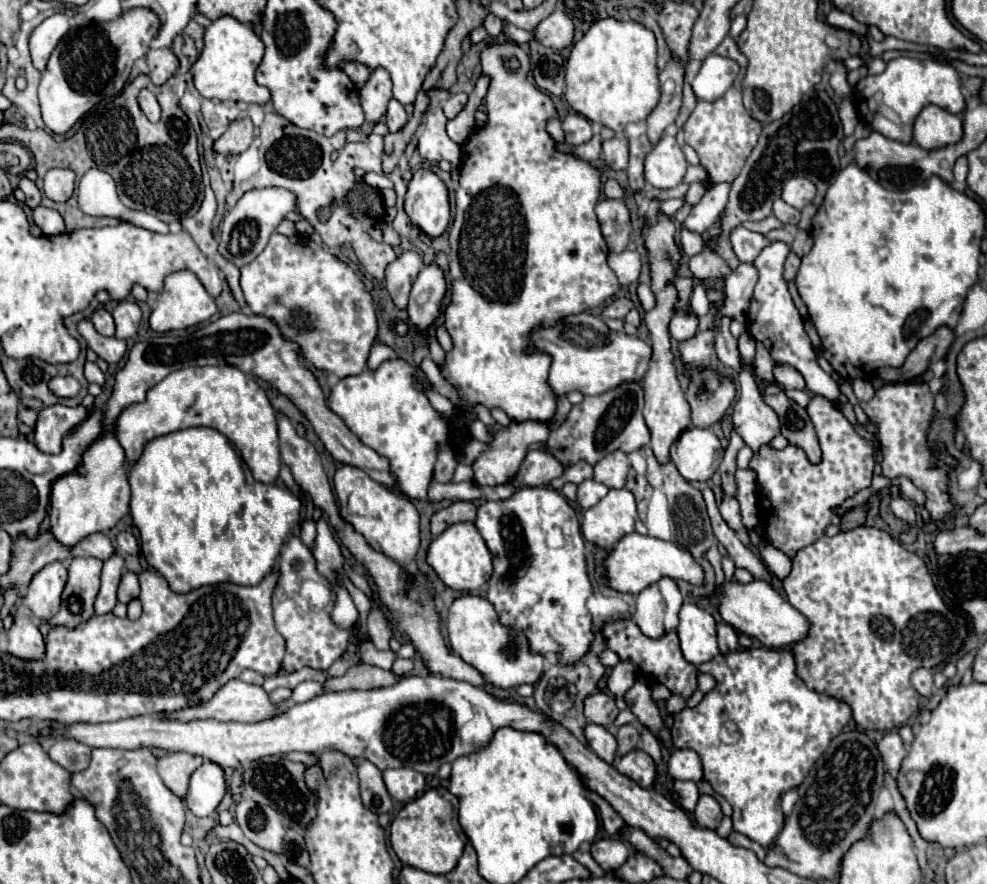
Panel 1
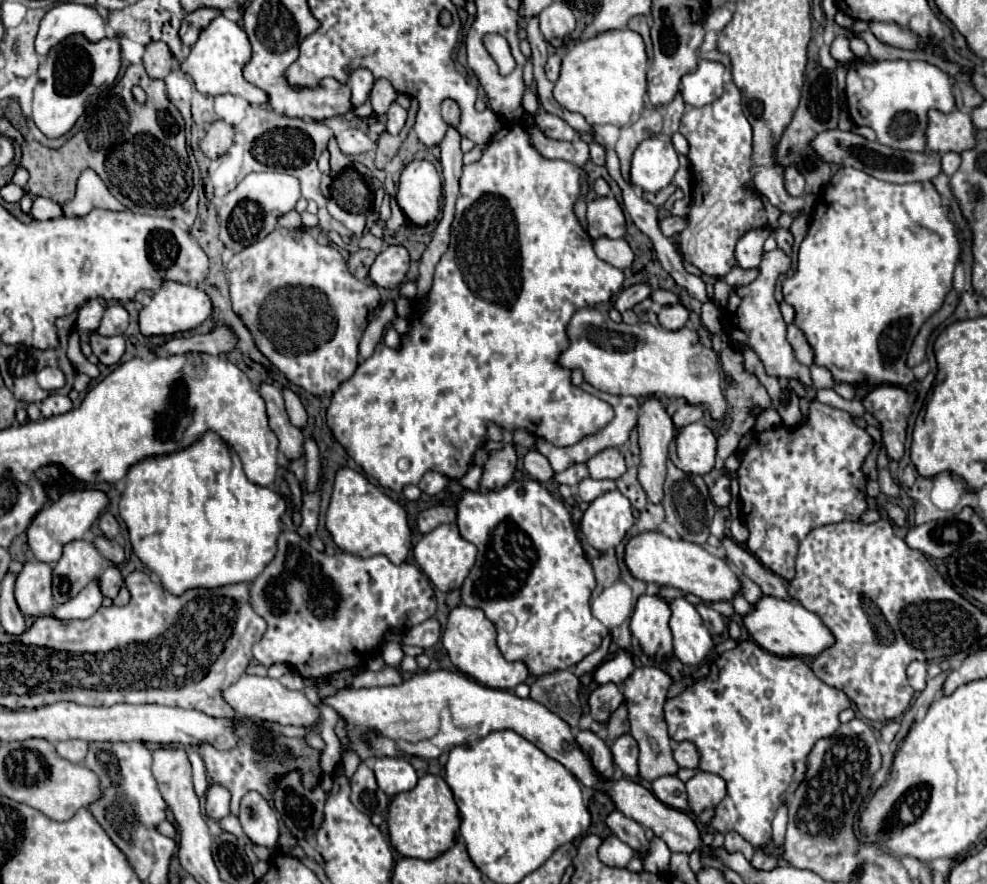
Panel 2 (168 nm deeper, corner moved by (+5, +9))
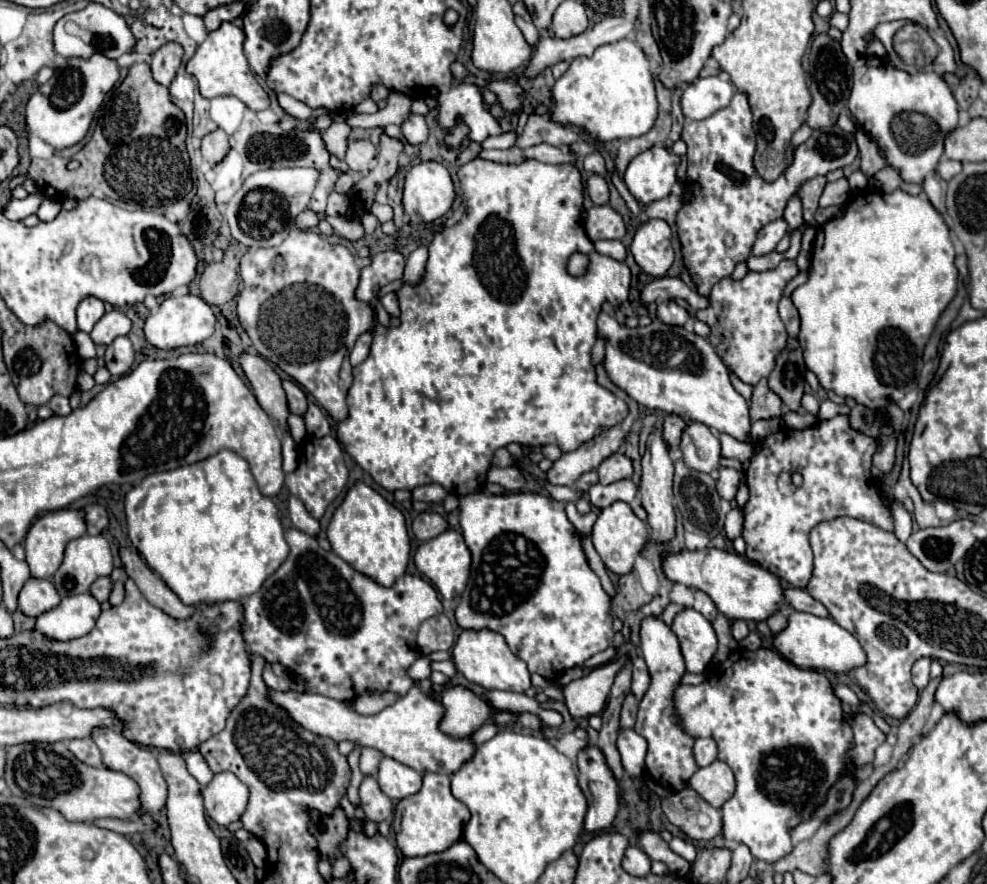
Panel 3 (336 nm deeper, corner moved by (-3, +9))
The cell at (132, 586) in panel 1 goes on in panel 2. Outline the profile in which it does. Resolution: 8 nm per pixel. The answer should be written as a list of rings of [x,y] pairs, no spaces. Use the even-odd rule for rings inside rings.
[[[113,565],[113,567],[109,567],[109,569],[105,569],[103,573],[101,573],[101,593],[105,595],[105,597],[111,597],[111,599],[115,599],[117,597],[117,593],[119,593],[119,589],[123,587],[123,577],[121,577],[121,573],[119,573],[119,569]]]

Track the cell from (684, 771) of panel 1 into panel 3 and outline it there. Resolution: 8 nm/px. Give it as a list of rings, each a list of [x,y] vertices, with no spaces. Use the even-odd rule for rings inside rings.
[[[695,739],[693,753],[695,753],[695,761],[697,761],[699,767],[711,765],[717,759],[717,743],[715,743],[715,739]]]

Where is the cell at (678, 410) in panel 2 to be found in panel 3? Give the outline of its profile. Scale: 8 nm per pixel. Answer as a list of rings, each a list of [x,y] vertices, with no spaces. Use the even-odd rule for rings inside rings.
[[[667,415],[663,421],[663,439],[671,451],[679,447],[681,433],[685,429],[685,421],[679,415]]]

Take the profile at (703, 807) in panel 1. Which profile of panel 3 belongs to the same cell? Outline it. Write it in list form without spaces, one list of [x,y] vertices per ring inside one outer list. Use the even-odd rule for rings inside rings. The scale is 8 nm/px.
[[[717,759],[711,767],[699,767],[689,779],[689,787],[719,809],[735,793],[735,777],[727,763]]]

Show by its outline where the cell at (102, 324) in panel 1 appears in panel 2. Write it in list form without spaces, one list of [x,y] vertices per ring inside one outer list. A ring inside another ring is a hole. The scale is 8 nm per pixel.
[[[91,299],[83,305],[83,309],[79,311],[79,317],[77,317],[77,329],[83,329],[83,331],[95,331],[103,319],[103,313],[105,313],[105,307],[97,301],[97,299]]]

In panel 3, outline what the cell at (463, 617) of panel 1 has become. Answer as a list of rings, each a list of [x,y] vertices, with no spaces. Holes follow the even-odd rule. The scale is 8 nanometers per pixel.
[[[489,629],[463,631],[453,647],[453,661],[459,673],[463,673],[463,677],[469,683],[475,683],[483,689],[501,689],[501,691],[513,691],[513,693],[525,693],[527,689],[531,689],[527,665],[517,655],[513,655],[503,635],[493,633]]]

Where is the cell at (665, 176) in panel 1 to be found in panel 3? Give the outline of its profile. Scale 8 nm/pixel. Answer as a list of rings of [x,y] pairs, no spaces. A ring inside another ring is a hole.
[[[651,147],[639,153],[627,167],[623,181],[631,195],[641,203],[653,203],[671,193],[677,181],[679,157],[667,147]]]

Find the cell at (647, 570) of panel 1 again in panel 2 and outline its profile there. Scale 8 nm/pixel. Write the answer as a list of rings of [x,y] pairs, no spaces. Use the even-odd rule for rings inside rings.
[[[647,531],[631,537],[625,545],[625,565],[629,573],[645,583],[671,585],[693,593],[703,601],[731,601],[739,593],[739,579],[733,569],[719,557],[707,553],[703,547],[683,541],[669,539],[657,531]]]

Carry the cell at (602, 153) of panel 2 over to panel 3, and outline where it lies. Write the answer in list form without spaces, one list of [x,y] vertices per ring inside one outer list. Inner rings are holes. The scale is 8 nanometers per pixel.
[[[595,151],[595,153],[591,153],[591,155],[587,155],[587,157],[583,159],[583,167],[585,167],[585,171],[589,171],[589,173],[603,175],[603,173],[605,173],[605,159]]]

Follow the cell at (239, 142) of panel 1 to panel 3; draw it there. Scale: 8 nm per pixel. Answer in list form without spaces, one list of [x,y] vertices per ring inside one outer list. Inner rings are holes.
[[[217,129],[201,139],[201,155],[209,163],[219,163],[229,151],[229,137],[225,131]]]

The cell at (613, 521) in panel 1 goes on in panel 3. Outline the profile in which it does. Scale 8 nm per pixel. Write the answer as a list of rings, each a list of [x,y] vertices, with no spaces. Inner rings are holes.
[[[617,501],[599,513],[599,517],[593,525],[591,539],[593,539],[597,553],[601,555],[603,563],[605,563],[605,567],[609,571],[613,571],[615,575],[627,575],[633,571],[635,557],[641,553],[643,545],[647,543],[649,531],[647,531],[647,525],[641,519],[637,519],[637,515],[631,511],[631,507],[627,503]]]

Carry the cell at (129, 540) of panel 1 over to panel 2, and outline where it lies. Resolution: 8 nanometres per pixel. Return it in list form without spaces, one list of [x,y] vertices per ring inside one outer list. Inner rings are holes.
[[[103,513],[103,515],[99,517],[99,529],[101,529],[101,533],[103,533],[105,537],[109,537],[109,539],[117,537],[119,531],[121,531],[117,519],[115,519],[111,513]]]

